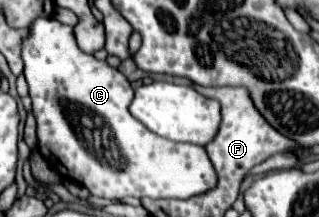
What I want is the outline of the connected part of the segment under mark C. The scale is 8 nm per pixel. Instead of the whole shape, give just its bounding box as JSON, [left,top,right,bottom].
[22,19,216,201]

